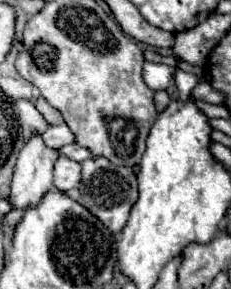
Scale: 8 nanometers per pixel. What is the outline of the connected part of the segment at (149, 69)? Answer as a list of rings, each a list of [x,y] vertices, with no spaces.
[[[145,61],[145,65],[143,65],[143,81],[145,81],[147,87],[151,87],[153,91],[167,89],[171,77],[173,77],[173,69],[171,69],[169,65]]]

